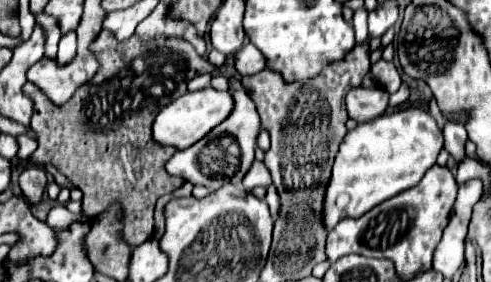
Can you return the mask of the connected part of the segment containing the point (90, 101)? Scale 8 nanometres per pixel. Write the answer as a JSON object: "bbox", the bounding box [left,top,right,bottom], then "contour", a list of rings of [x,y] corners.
{"bbox":[30,29,207,247],"contour":[[[103,29],[101,35],[93,43],[93,53],[99,59],[99,73],[89,81],[87,85],[79,88],[79,91],[71,97],[69,103],[63,107],[55,105],[47,99],[49,111],[35,111],[32,115],[30,127],[37,129],[37,141],[39,147],[33,153],[33,163],[45,165],[53,163],[63,175],[71,179],[75,187],[79,187],[85,195],[85,207],[83,213],[89,219],[97,219],[103,211],[109,209],[109,203],[121,203],[123,215],[125,215],[125,243],[129,247],[137,247],[151,239],[153,235],[153,211],[155,203],[161,195],[167,195],[175,189],[179,189],[185,181],[181,177],[173,177],[165,171],[165,163],[169,157],[177,151],[175,147],[161,147],[153,135],[151,125],[157,113],[169,105],[179,95],[185,95],[187,81],[191,73],[197,75],[201,71],[207,71],[207,61],[197,55],[191,43],[187,43],[183,37],[129,37],[125,41],[117,41],[113,34]]]}

